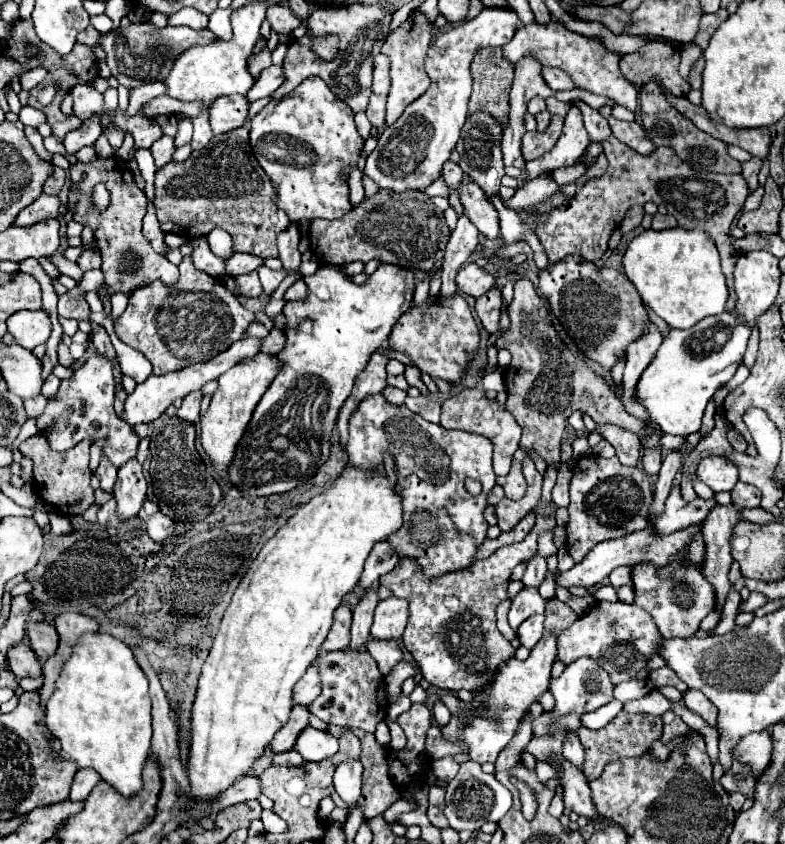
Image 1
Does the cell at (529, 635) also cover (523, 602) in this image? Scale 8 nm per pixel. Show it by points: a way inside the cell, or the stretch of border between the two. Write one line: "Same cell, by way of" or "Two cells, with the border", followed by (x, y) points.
Two cells, with the border (517, 631), (518, 626), (520, 626), (520, 624), (524, 622), (524, 620), (530, 619), (530, 616), (533, 616), (534, 614), (545, 614)

